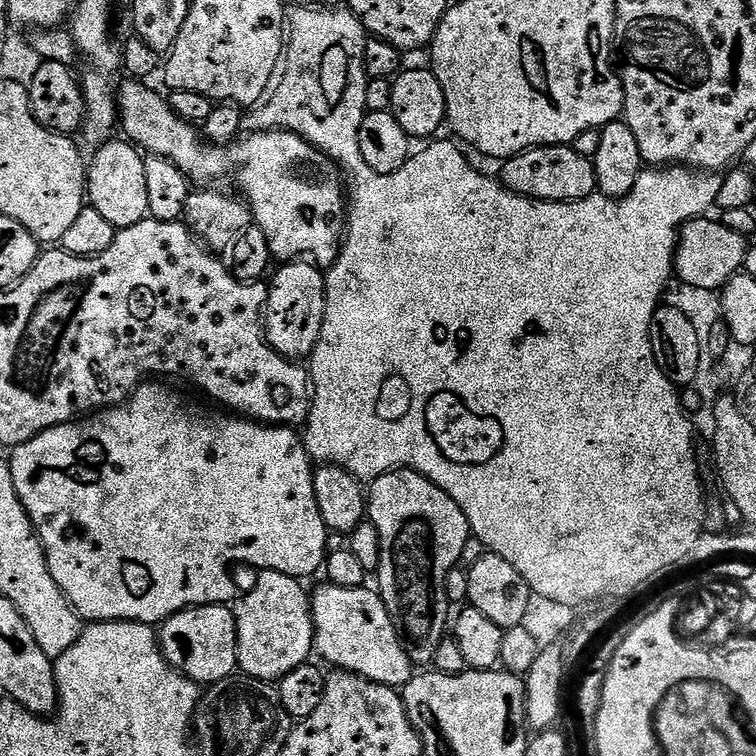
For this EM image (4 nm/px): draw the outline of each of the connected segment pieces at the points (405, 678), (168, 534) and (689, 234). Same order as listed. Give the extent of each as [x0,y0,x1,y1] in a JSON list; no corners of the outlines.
[[311,582,414,690],[10,382,330,626],[674,219,750,293]]

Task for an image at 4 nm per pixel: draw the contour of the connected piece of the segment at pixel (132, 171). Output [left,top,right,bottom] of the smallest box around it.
[86,139,148,230]

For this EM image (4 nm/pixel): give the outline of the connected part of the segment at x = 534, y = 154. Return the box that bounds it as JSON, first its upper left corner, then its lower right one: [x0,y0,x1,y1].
[498,146,597,200]

